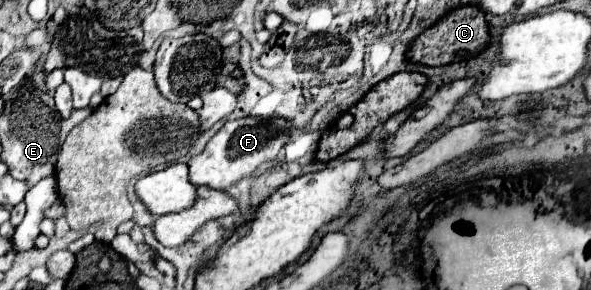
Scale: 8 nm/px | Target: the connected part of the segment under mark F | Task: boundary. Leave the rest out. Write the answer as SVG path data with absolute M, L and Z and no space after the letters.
M242 117L226 121L224 127L208 141L206 149L188 161L190 181L194 185L208 185L212 189L228 189L240 179L254 175L262 163L276 159L288 141L286 135L290 135L290 123L286 123L286 119Z

